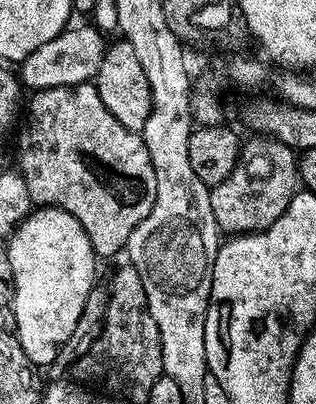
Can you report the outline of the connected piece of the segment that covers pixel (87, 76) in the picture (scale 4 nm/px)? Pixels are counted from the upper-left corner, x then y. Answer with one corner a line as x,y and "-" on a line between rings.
92,23
69,27
58,34
50,43
42,43
38,51
34,51
18,65
18,77
23,88
28,91
49,89
50,87
70,87
91,82
104,58
106,48
105,34

